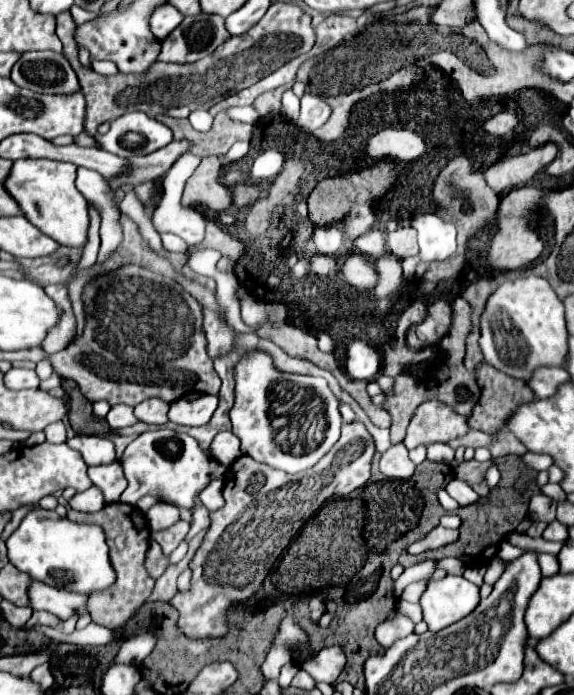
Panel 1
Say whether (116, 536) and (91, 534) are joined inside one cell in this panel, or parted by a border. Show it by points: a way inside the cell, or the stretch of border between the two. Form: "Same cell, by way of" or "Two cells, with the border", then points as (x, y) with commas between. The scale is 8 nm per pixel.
Two cells, with the border (67, 517), (78, 524), (101, 526), (110, 549), (109, 559), (116, 575), (115, 582), (109, 588), (103, 589), (102, 592), (94, 592), (87, 596)

